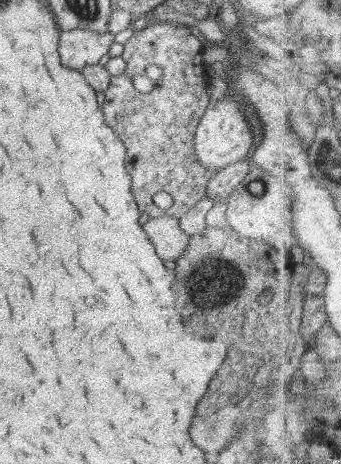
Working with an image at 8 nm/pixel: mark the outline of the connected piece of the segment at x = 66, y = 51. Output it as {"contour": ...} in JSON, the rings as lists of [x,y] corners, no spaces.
{"contour":[[[83,28],[61,31],[58,41],[60,62],[65,67],[82,71],[87,66],[97,64],[108,53],[113,42],[114,35],[111,32],[102,34]]]}

